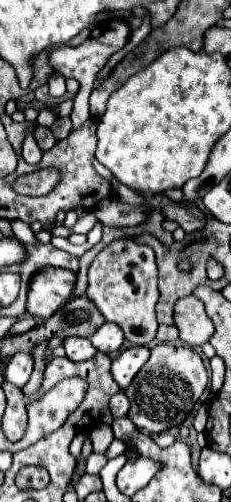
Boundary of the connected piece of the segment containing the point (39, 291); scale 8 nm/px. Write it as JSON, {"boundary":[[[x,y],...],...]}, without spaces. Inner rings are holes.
{"boundary":[[[47,268],[35,274],[27,296],[27,312],[37,318],[49,318],[59,306],[73,298],[77,274],[63,268]]]}

